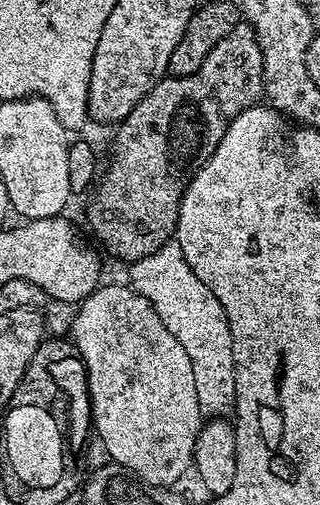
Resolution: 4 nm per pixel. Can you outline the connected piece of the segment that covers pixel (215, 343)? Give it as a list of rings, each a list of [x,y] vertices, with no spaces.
[[[171,242],[160,250],[129,265],[129,287],[135,288],[141,296],[148,298],[160,314],[160,322],[168,326],[168,334],[184,346],[188,362],[192,362],[192,378],[196,378],[196,402],[200,402],[203,417],[222,418],[233,409],[234,363],[232,362],[232,338],[228,330],[228,318],[212,290],[196,278],[192,266],[184,258],[184,250]]]

